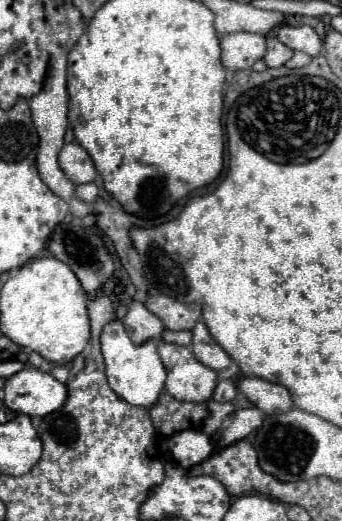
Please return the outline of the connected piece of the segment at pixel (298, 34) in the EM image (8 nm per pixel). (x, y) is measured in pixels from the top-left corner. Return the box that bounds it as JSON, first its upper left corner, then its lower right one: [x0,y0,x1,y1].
[277,24,323,56]

